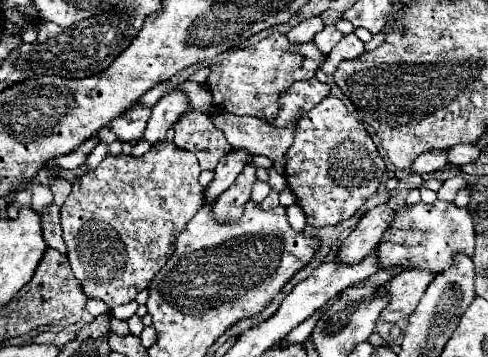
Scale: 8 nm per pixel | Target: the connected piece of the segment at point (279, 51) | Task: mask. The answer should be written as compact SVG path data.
M272 33L248 49L234 51L232 59L212 65L210 67L212 73L206 85L214 95L214 105L224 107L228 113L270 119L270 115L278 111L278 95L286 91L286 87L290 87L290 83L294 81L312 79L322 59L326 59L326 55L318 51L318 47L312 41L292 45L286 39L286 35Z

